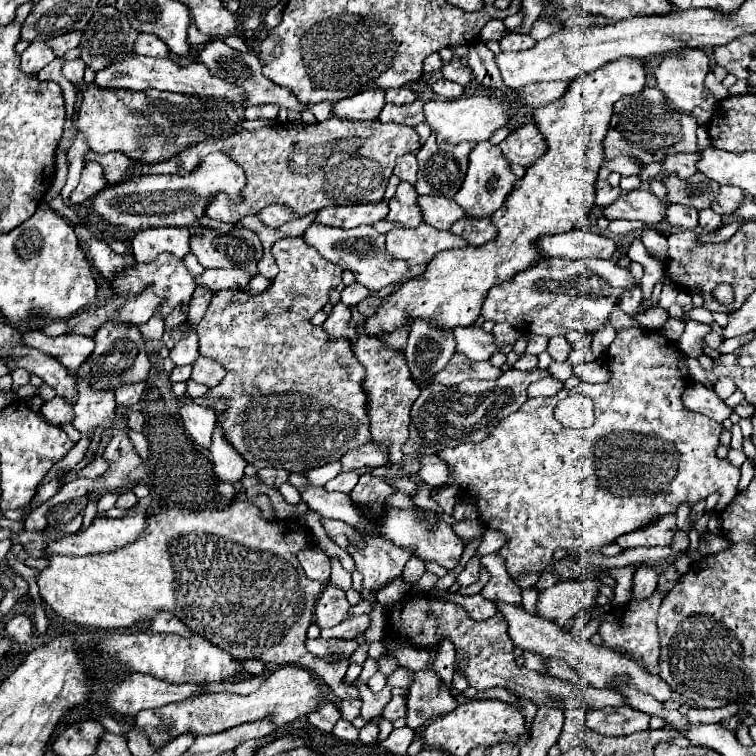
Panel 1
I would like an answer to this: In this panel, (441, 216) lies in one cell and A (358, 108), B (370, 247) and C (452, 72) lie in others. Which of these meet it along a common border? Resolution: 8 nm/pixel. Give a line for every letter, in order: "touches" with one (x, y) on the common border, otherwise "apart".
A: apart
B: apart
C: apart

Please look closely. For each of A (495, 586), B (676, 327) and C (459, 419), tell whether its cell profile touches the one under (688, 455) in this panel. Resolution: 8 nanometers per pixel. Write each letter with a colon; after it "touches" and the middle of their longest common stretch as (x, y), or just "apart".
A: touches (505, 564)
B: touches (663, 336)
C: touches (484, 438)

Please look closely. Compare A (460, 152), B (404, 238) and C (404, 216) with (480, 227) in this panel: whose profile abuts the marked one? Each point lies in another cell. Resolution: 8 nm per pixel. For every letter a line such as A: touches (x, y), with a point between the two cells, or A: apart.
A: apart
B: touches (460, 236)
C: apart

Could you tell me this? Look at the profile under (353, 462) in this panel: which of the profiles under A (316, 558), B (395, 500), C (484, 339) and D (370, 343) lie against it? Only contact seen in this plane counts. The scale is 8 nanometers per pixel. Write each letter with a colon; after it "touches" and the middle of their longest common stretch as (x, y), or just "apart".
A: apart
B: apart
C: apart
D: touches (388, 451)

